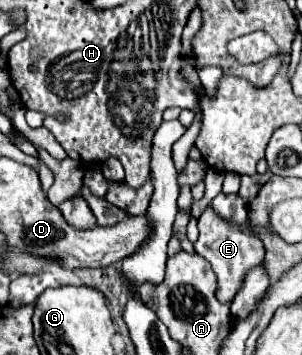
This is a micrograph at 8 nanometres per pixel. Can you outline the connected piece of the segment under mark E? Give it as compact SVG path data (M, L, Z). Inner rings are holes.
M208 209L200 215L198 229L200 229L200 237L194 243L194 249L196 249L198 255L202 255L206 261L210 261L212 269L218 275L216 299L220 303L232 303L236 293L242 289L248 271L264 261L264 253L266 253L264 243L260 239L256 239L256 237L250 237L250 235L242 233L238 227L228 225L226 221L218 219L214 215L214 211L208 211Z

